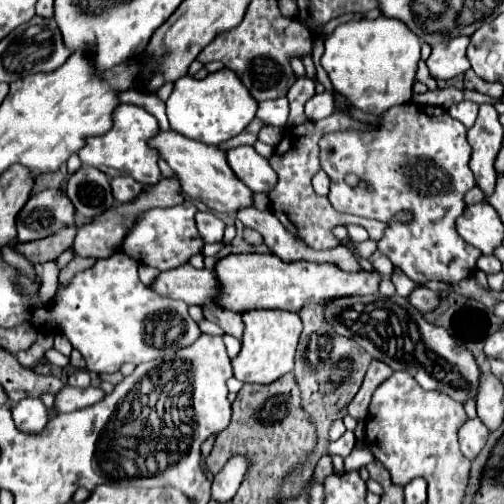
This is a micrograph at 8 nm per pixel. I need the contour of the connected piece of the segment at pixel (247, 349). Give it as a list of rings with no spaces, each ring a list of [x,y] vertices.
[[[255,309],[243,313],[245,333],[243,333],[243,347],[239,355],[231,361],[233,373],[243,383],[273,383],[285,373],[293,371],[295,363],[295,349],[299,343],[299,335],[303,323],[297,313],[285,309]]]

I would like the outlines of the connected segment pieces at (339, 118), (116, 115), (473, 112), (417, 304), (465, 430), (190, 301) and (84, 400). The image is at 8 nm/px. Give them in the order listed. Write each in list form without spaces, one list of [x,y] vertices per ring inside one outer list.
[[[333,113],[327,119],[323,119],[323,121],[303,123],[301,127],[293,127],[293,129],[289,127],[289,129],[285,129],[283,139],[279,141],[279,145],[275,147],[273,157],[269,159],[271,167],[279,175],[279,181],[277,181],[275,189],[269,193],[269,199],[271,199],[271,205],[273,205],[273,213],[275,215],[287,215],[287,219],[293,225],[293,231],[299,237],[303,237],[305,243],[309,247],[313,247],[313,249],[329,249],[329,247],[335,247],[337,245],[337,239],[331,235],[331,229],[335,225],[357,223],[357,225],[361,225],[361,227],[367,229],[369,239],[379,241],[383,237],[385,223],[333,211],[329,199],[323,197],[323,195],[317,195],[313,191],[313,185],[311,185],[313,175],[321,169],[321,165],[319,165],[319,139],[325,133],[331,133],[331,131],[345,131],[345,129],[357,129],[357,127],[361,127],[361,125],[355,123],[351,117],[339,115],[339,113]]]
[[[119,105],[117,111],[113,111],[113,127],[103,137],[87,139],[87,145],[79,151],[79,157],[83,165],[91,165],[107,173],[109,177],[117,175],[131,175],[135,181],[143,185],[155,185],[161,179],[161,171],[157,167],[159,153],[157,149],[149,147],[149,139],[159,133],[157,119],[147,113],[139,105]]]
[[[461,101],[461,103],[457,103],[457,105],[453,105],[453,107],[449,107],[447,111],[449,111],[449,115],[453,117],[453,119],[457,119],[457,121],[461,121],[463,125],[467,125],[467,127],[471,127],[473,123],[475,123],[475,119],[477,119],[477,103],[473,103],[473,101]]]
[[[419,285],[419,287],[409,295],[409,303],[411,303],[419,313],[425,315],[425,313],[433,311],[433,309],[439,305],[439,299],[437,299],[437,295],[435,295],[431,289]]]
[[[479,417],[467,419],[465,425],[461,425],[461,431],[459,431],[461,453],[469,459],[475,459],[477,453],[481,451],[481,447],[487,441],[487,435],[489,435],[489,429],[479,421]]]
[[[189,263],[159,273],[151,287],[157,291],[157,295],[167,299],[181,299],[187,305],[211,303],[219,293],[215,273],[209,269],[199,271]]]
[[[63,387],[55,399],[55,407],[59,413],[71,413],[83,407],[91,407],[105,399],[105,391],[99,387]]]

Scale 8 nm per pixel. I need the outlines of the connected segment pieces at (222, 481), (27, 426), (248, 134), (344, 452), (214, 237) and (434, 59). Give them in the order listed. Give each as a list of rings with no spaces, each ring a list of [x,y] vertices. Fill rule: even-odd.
[[[233,455],[225,463],[225,467],[213,479],[213,499],[215,501],[231,501],[241,487],[245,473],[249,471],[251,463],[247,455]]]
[[[27,397],[17,405],[13,405],[11,413],[17,429],[25,433],[41,433],[49,421],[47,407],[41,403],[41,399],[33,399],[33,397]]]
[[[255,117],[253,123],[249,123],[249,127],[245,127],[245,131],[243,131],[241,135],[237,135],[237,137],[221,143],[219,147],[227,151],[227,149],[233,149],[233,147],[237,147],[237,145],[253,145],[253,143],[257,141],[257,133],[259,133],[259,129],[261,129],[263,125],[265,125],[265,123],[261,123],[261,119]]]
[[[347,430],[337,441],[331,442],[328,446],[329,455],[339,455],[343,458],[348,456],[356,443],[354,431]]]
[[[197,213],[197,229],[201,231],[201,237],[205,239],[205,243],[215,243],[223,239],[223,231],[225,231],[225,223],[213,215],[213,213]]]
[[[455,37],[447,43],[439,43],[433,47],[427,67],[433,79],[453,79],[469,69],[469,59],[465,49],[469,45],[469,37]]]

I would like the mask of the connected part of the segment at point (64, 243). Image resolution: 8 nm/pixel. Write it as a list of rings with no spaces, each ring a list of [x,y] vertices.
[[[67,227],[67,229],[59,231],[57,235],[45,237],[41,241],[17,243],[15,251],[21,253],[25,259],[29,259],[33,265],[43,265],[47,261],[55,261],[59,253],[63,253],[65,249],[71,247],[71,241],[75,237],[75,229],[77,227]]]

